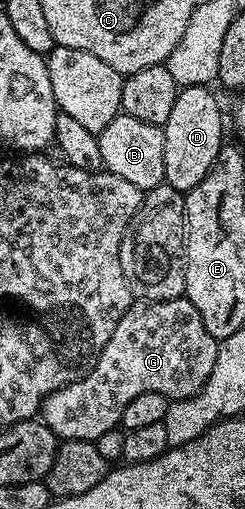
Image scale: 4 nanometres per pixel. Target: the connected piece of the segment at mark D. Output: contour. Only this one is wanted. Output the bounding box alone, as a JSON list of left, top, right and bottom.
[161,86,225,192]

